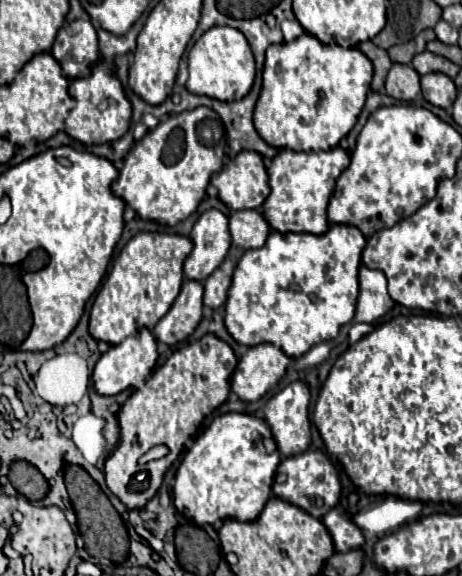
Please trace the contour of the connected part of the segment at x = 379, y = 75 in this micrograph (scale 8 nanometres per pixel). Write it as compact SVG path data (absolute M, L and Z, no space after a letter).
M366 40L366 42L360 42L358 48L372 60L374 64L374 80L372 80L372 90L374 92L380 92L384 88L384 82L386 82L386 74L392 66L392 60L388 56L388 52L384 48L378 48L372 40Z

